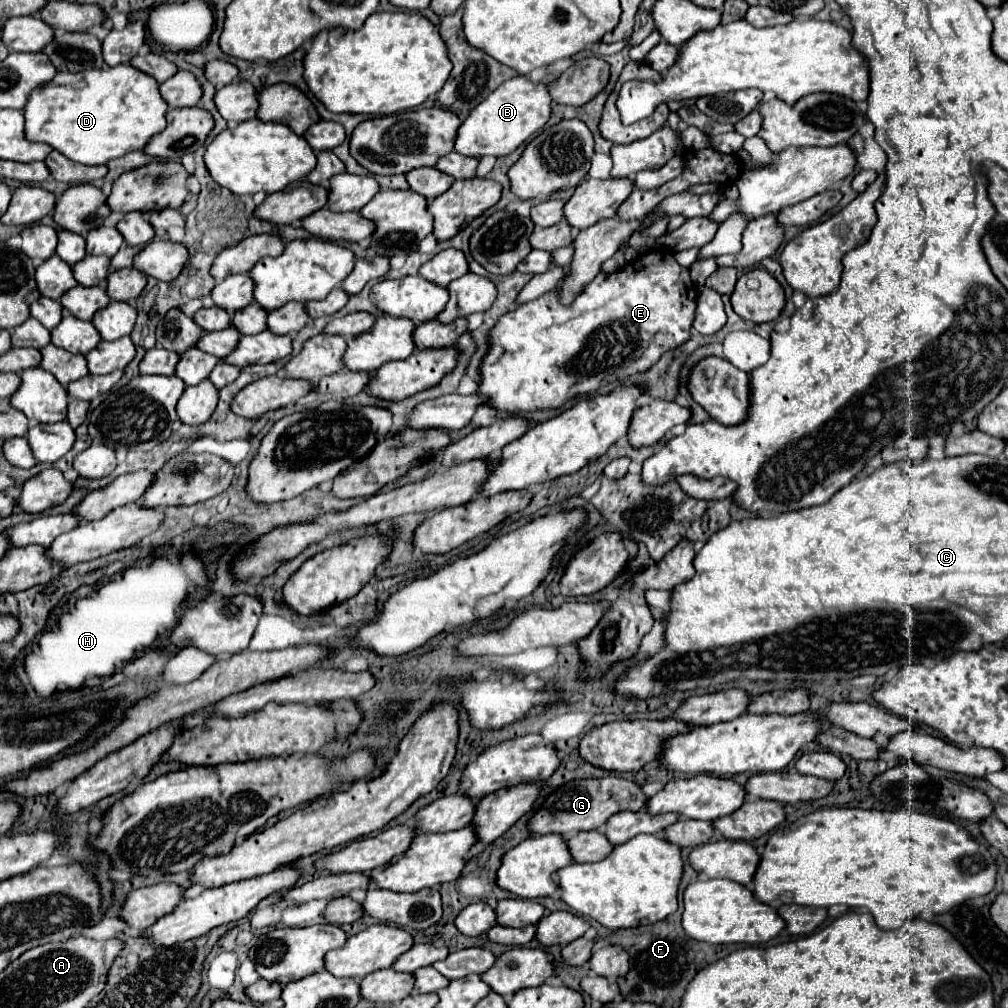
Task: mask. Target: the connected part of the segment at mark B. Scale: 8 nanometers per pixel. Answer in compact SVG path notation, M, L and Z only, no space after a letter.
M516 76L502 82L480 106L476 106L470 116L458 128L458 138L454 150L464 156L482 158L486 154L506 156L526 142L534 132L538 132L550 118L552 98L542 82L532 82L526 76Z

